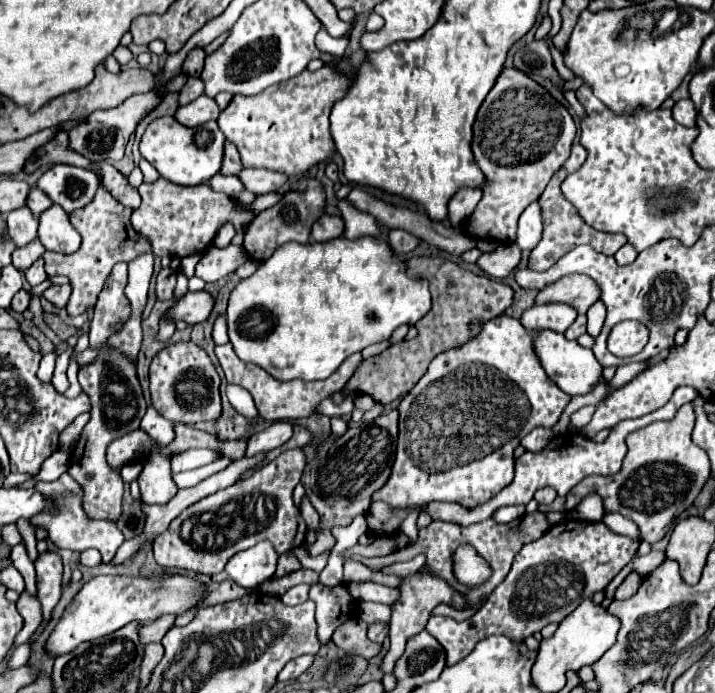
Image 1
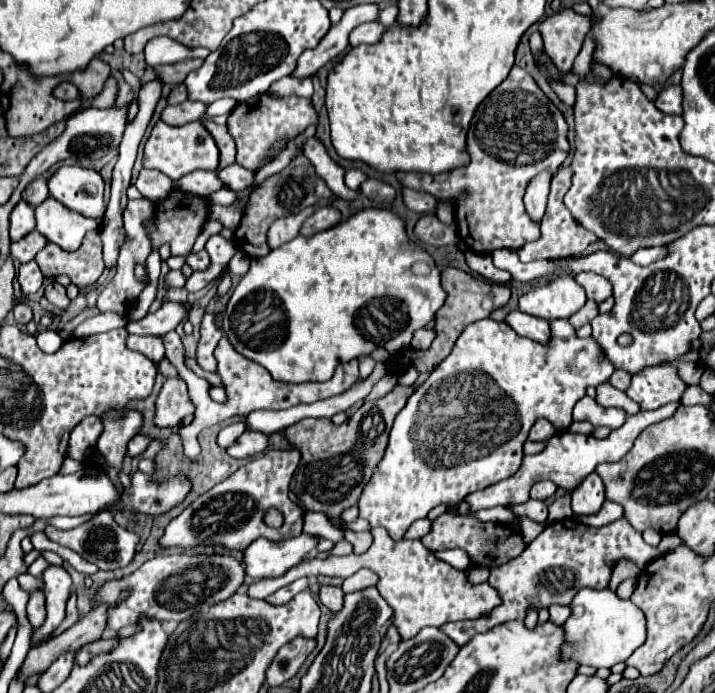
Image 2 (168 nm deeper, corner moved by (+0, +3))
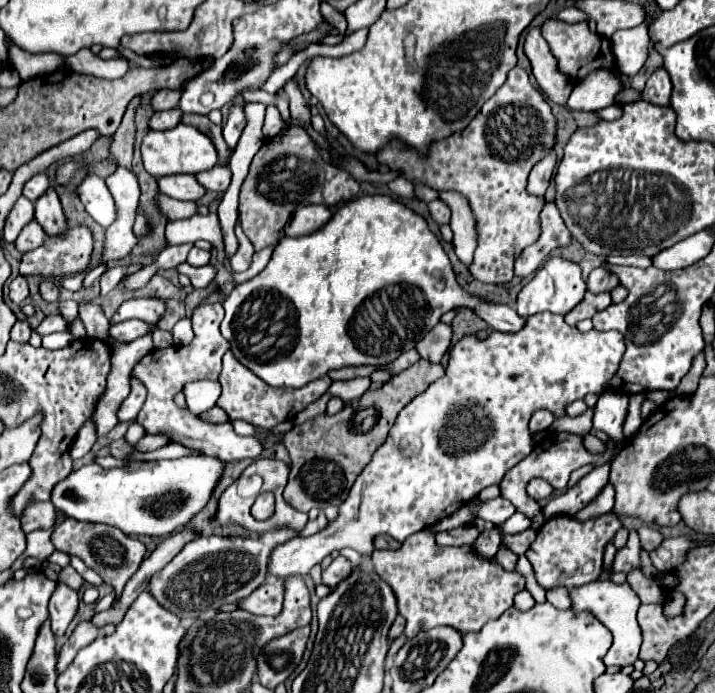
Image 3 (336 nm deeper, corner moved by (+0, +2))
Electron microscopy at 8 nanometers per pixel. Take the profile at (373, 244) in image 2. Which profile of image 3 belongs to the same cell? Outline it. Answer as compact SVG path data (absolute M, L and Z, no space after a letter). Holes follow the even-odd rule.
M362 196L362 198L356 198L348 204L344 204L332 218L326 226L322 226L320 230L316 230L314 234L308 234L308 236L298 236L298 238L284 238L268 266L254 278L242 282L240 286L236 286L228 298L224 300L224 310L226 310L226 316L220 324L220 332L222 336L230 342L232 346L232 352L234 356L246 366L250 368L254 374L258 374L266 384L270 386L286 386L286 388L302 388L306 386L308 382L312 380L318 380L322 376L326 376L330 370L338 370L338 368L344 368L344 366L358 366L358 364L372 364L372 366L378 366L378 364L388 364L392 362L394 358L398 358L402 352L408 352L416 346L416 342L426 334L430 332L438 322L440 322L440 316L444 312L450 312L458 306L466 306L470 302L470 308L476 310L476 314L486 320L494 330L498 332L508 332L508 334L514 334L516 330L524 328L526 324L526 318L518 316L518 312L512 308L512 306L502 306L502 304L490 304L490 302L484 302L484 300L478 300L474 296L468 296L456 282L454 278L454 272L452 272L452 264L446 256L446 252L442 250L438 238L428 230L428 224L422 216L414 214L410 208L406 208L404 204L400 204L398 200L390 198L390 196Z

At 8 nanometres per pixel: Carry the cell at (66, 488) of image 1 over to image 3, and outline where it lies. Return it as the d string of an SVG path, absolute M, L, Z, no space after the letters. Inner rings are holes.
M66 518L52 532L52 544L54 544L56 550L66 552L66 554L74 554L88 568L96 570L106 584L114 586L116 594L120 594L120 590L124 588L128 578L138 570L138 566L140 566L140 562L142 562L142 558L146 554L146 546L138 538L128 536L122 530L114 528L114 526L92 524L92 522L76 522L72 518Z

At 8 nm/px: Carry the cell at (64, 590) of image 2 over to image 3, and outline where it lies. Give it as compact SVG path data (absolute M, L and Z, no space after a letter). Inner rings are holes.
M58 582L50 604L48 604L48 612L50 612L50 622L52 622L52 632L56 636L62 636L68 628L68 624L72 622L74 614L78 608L78 594L76 590L72 590L70 586L66 586L64 582Z

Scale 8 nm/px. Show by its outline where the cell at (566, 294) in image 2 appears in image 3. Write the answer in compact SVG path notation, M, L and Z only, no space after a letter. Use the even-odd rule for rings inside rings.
M550 258L544 268L520 290L516 310L520 316L530 318L538 312L552 312L552 314L568 314L586 294L586 282L582 280L580 266L568 262L564 258Z

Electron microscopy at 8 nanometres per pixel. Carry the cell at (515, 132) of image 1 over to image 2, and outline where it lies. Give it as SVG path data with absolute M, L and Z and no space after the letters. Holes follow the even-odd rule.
M518 65L512 67L508 79L498 85L482 105L478 105L466 141L466 151L470 155L470 163L446 173L428 175L428 173L396 173L396 179L404 187L412 187L416 191L428 191L438 199L454 201L456 225L460 239L476 253L492 253L496 249L514 249L518 251L530 241L540 237L540 223L532 221L524 209L522 197L526 191L528 181L538 175L540 171L556 171L564 159L568 157L568 125L564 115L558 111L556 105L542 93L542 89L534 83L534 79Z

